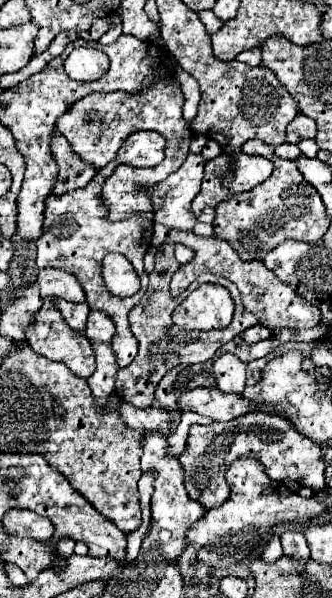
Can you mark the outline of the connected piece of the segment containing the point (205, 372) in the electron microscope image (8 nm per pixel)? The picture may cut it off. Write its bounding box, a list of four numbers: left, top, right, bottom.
[156,357,216,411]

